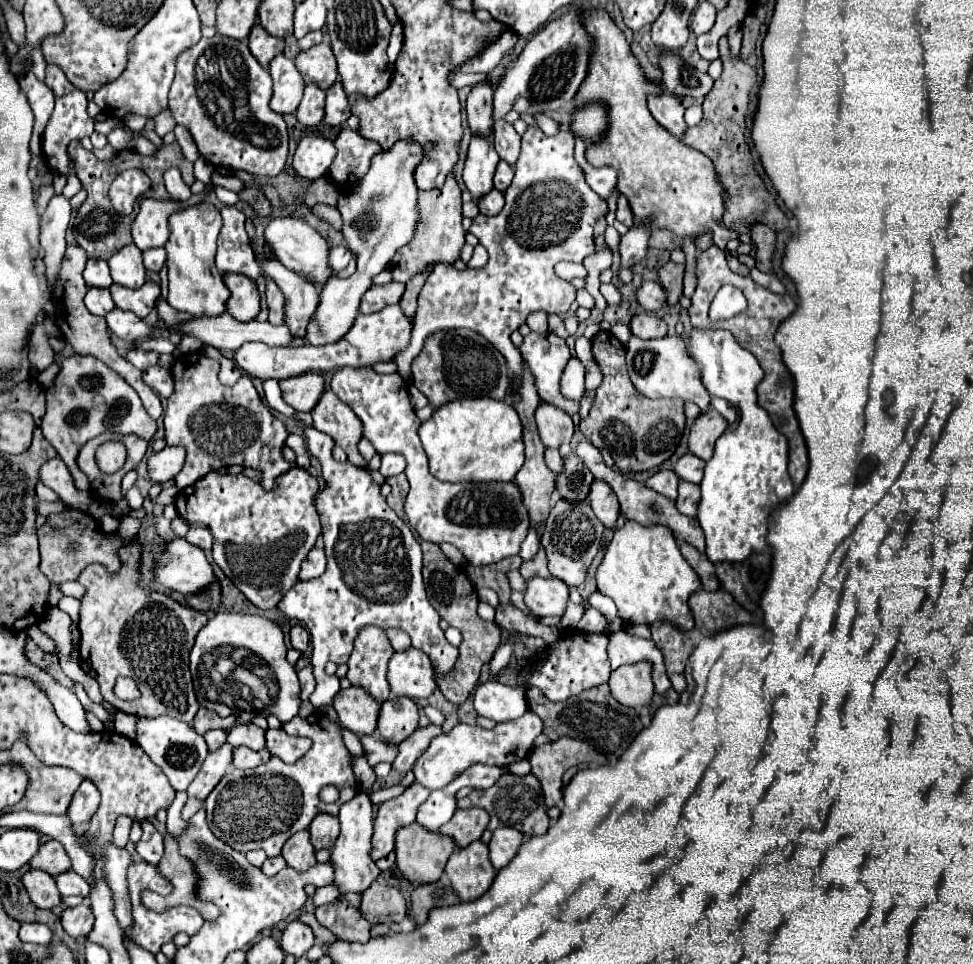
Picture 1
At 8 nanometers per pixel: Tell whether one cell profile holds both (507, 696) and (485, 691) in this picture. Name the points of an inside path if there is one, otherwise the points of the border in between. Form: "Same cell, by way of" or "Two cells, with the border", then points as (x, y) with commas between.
Same cell, by way of (499, 691)

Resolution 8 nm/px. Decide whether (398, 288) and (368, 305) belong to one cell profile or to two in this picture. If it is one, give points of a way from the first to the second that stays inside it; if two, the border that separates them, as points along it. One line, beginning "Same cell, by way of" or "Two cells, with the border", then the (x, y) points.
Same cell, by way of (378, 298), (378, 306)

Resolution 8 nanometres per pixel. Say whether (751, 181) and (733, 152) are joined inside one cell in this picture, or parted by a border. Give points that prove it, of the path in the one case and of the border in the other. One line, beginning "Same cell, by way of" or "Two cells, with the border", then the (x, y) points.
Same cell, by way of (742, 165)

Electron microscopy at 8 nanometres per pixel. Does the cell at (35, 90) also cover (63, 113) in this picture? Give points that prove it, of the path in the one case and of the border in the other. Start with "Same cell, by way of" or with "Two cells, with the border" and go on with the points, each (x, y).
Two cells, with the border (39, 174), (37, 172), (37, 166), (43, 159), (44, 154), (42, 153), (42, 135), (55, 107), (54, 92), (43, 81)

